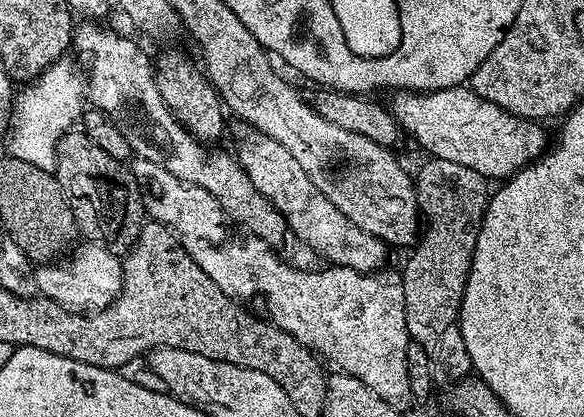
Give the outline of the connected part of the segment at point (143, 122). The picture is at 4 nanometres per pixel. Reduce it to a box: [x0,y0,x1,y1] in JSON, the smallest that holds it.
[71,20,287,247]

